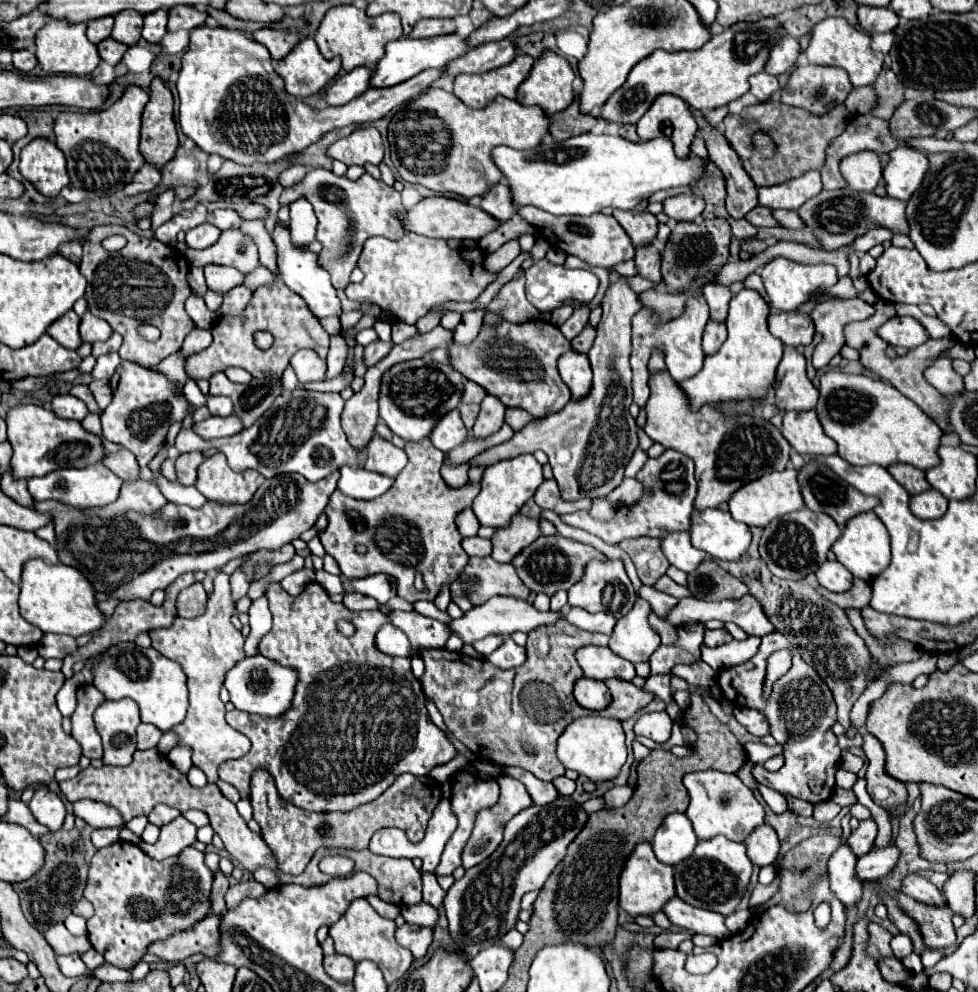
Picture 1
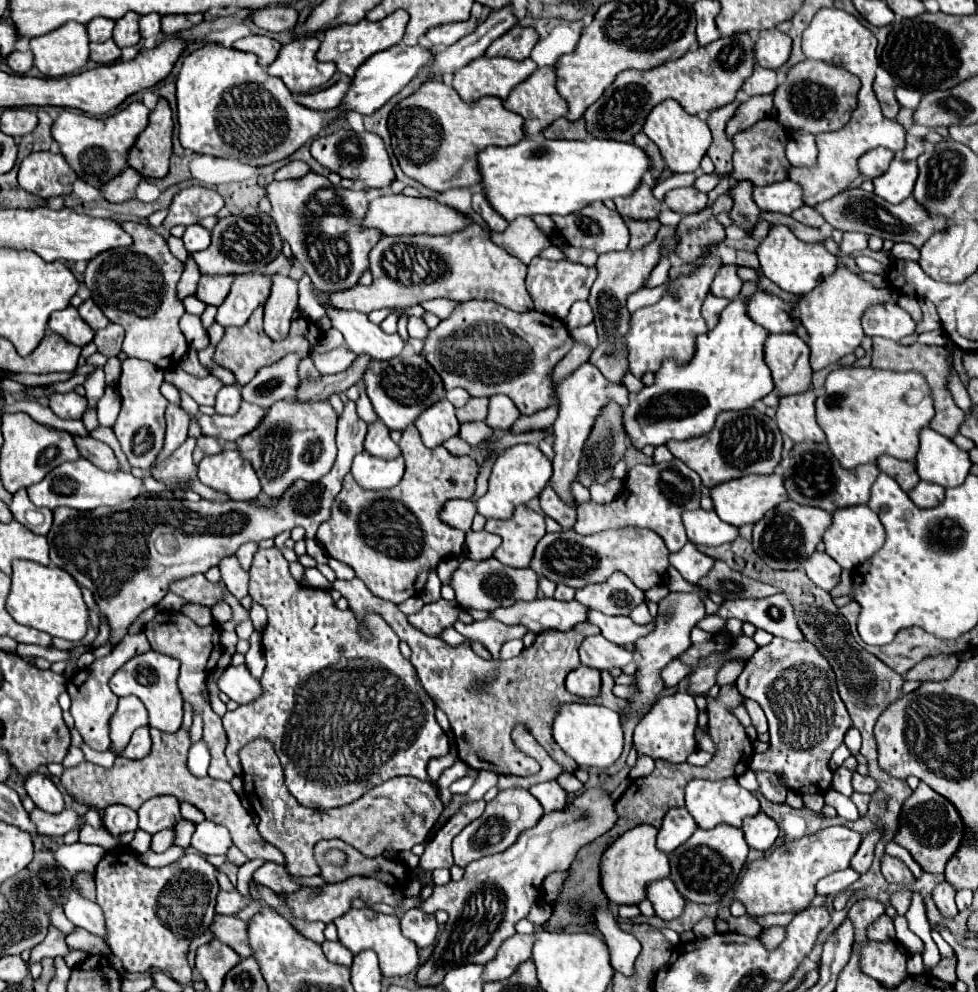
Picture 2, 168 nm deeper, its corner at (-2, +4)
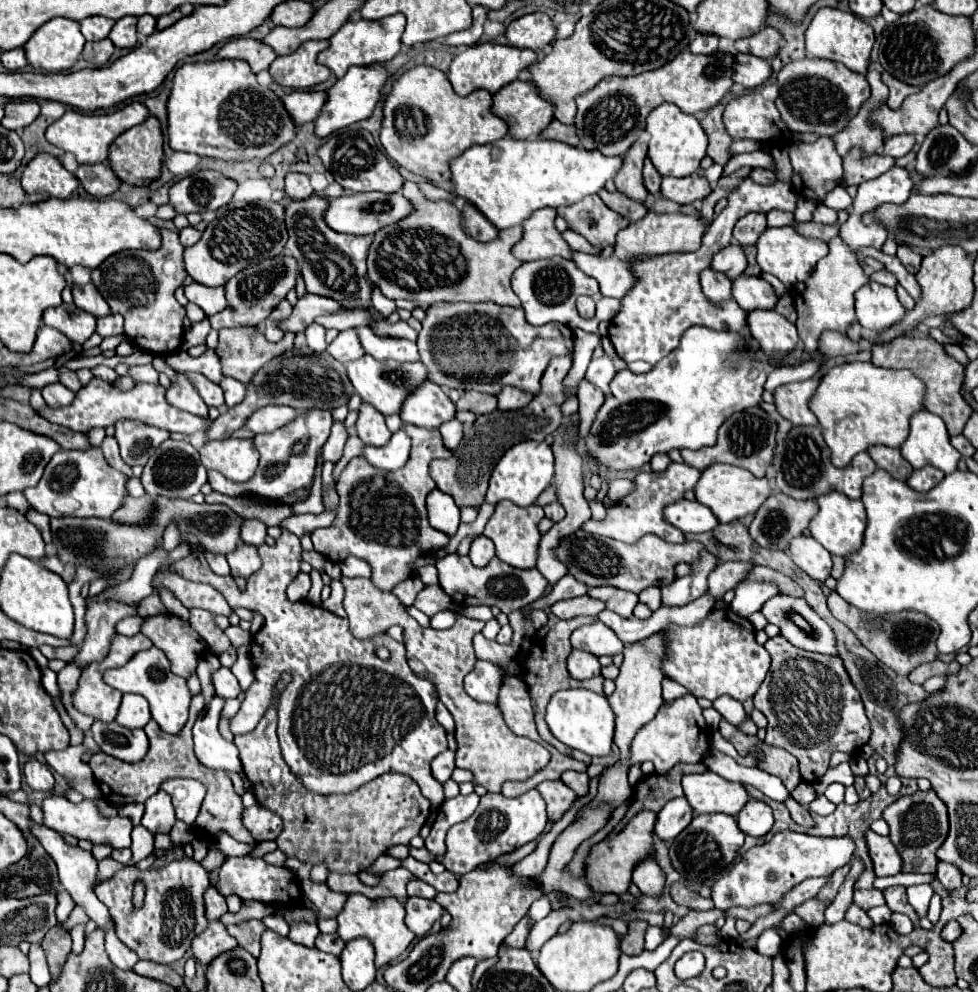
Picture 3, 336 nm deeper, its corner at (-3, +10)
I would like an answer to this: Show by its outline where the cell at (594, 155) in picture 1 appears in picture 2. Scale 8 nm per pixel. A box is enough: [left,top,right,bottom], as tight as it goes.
[479,132,653,220]

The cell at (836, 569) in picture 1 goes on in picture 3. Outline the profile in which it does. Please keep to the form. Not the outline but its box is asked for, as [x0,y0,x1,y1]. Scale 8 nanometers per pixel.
[790,536,832,582]

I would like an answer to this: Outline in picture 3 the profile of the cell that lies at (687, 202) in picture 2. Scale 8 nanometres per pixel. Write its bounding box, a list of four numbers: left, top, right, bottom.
[662,172,712,204]

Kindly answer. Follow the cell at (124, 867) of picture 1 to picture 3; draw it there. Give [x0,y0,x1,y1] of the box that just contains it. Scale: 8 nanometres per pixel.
[94,858,208,964]

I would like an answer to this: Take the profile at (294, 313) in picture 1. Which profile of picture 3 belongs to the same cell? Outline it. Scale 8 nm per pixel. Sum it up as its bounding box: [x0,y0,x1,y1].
[214,328,294,384]

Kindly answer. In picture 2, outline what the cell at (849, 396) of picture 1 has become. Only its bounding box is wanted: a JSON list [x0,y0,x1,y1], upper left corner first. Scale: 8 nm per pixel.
[815,368,935,468]

